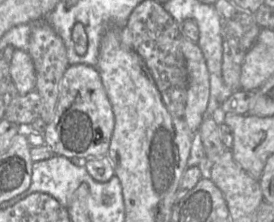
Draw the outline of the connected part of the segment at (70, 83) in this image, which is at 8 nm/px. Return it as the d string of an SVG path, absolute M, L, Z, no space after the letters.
M85 64L69 65L60 81L54 118L47 124L43 134L44 145L48 146L54 155L69 159L101 158L107 156L114 126L112 105L97 68Z

